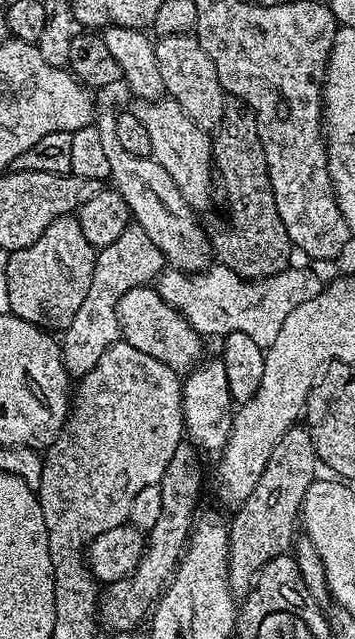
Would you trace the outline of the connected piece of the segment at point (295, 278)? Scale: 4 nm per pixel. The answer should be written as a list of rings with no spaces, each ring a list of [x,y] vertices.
[[[214,264],[202,272],[166,268],[156,279],[155,289],[157,295],[179,311],[198,334],[224,336],[231,332],[244,332],[255,340],[255,344],[268,348],[275,344],[275,336],[283,320],[287,320],[287,316],[293,309],[299,308],[299,304],[319,296],[323,282],[311,271],[296,268],[281,270],[266,278],[246,280],[229,266]]]

